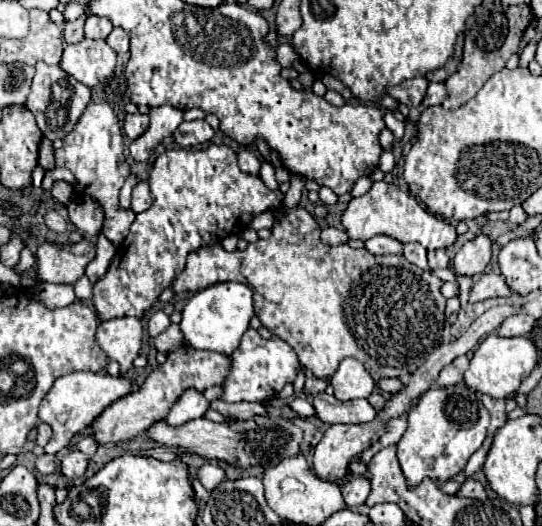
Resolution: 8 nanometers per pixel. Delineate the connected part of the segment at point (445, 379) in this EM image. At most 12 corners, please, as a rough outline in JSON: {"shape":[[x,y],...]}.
{"shape":[[466,355],[446,365],[436,383],[450,387],[462,381],[468,369]]}

